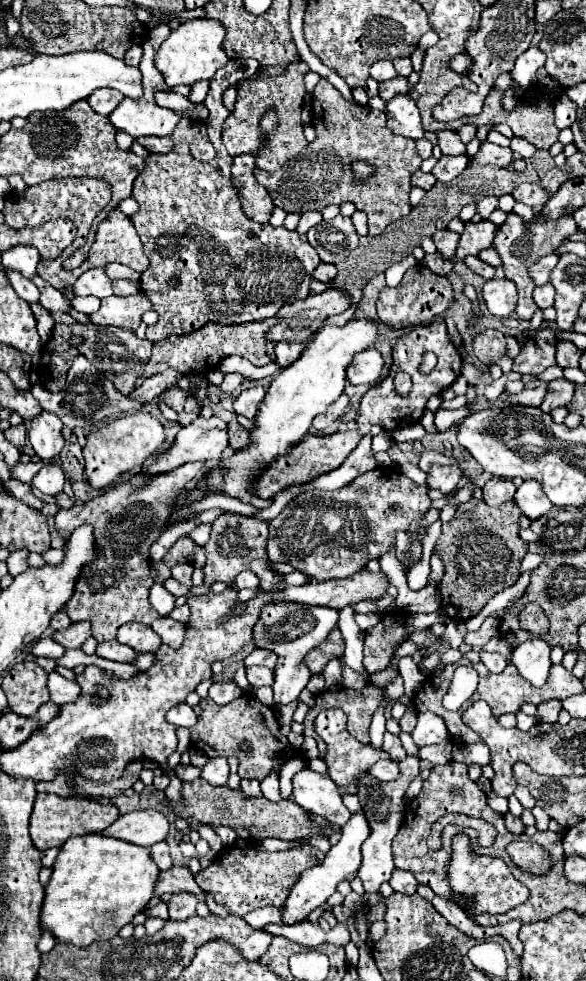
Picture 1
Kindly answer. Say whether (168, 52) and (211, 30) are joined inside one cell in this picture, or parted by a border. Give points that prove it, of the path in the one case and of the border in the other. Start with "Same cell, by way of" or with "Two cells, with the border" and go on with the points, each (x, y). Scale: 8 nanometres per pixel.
Same cell, by way of (187, 51)

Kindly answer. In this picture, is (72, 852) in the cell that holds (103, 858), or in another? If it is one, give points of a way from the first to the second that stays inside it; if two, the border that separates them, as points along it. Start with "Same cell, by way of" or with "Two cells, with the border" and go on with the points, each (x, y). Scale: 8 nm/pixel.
Same cell, by way of (87, 859)

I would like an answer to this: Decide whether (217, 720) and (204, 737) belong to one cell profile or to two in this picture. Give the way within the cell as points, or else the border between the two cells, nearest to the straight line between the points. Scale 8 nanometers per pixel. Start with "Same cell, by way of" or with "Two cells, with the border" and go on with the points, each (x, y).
Same cell, by way of (207, 728)

